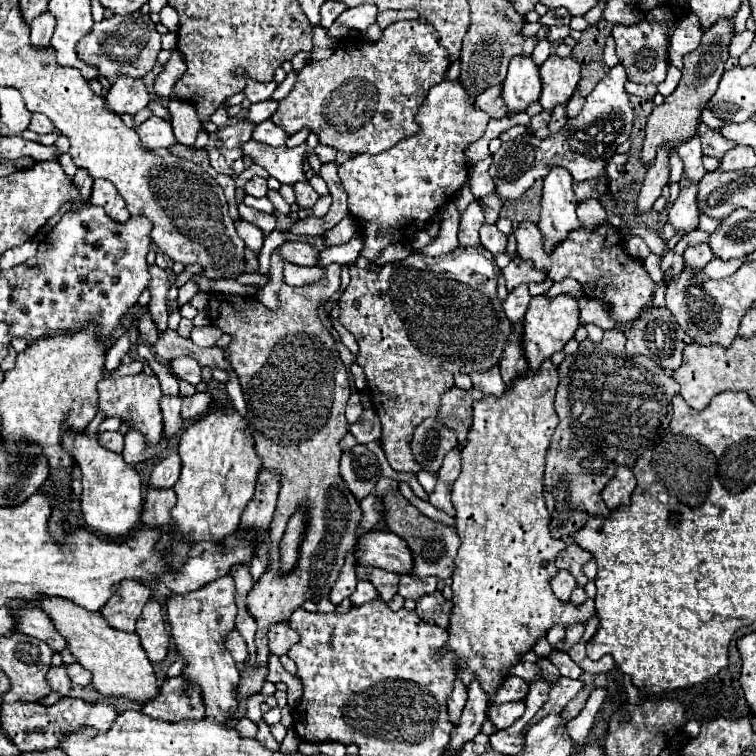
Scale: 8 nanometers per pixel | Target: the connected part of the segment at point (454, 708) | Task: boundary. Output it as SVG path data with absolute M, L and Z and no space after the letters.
M461 672L457 674L457 680L455 680L455 688L449 696L449 716L451 716L451 722L457 724L459 722L459 716L461 716L461 710L465 706L465 700L467 700L467 688L461 680Z

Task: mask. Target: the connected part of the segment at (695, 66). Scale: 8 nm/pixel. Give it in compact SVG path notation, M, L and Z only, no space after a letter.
M719 20L717 24L713 24L713 28L709 28L703 34L697 50L685 54L683 70L681 70L683 76L681 76L679 86L675 88L675 92L671 96L665 98L665 104L655 106L655 110L647 118L645 140L643 140L643 148L641 148L641 160L643 162L653 162L655 156L657 156L657 150L661 146L667 146L669 150L675 150L683 142L697 136L701 112L707 106L707 102L711 100L711 96L715 94L717 84L721 80L721 74L723 74L723 64L729 58L727 48L729 48L729 42L731 42L731 26L733 24L729 20Z

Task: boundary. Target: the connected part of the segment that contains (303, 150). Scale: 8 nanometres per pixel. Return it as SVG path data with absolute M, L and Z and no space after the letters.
M249 140L243 144L243 154L249 154L255 164L263 166L273 178L285 182L285 184L297 184L301 180L307 180L303 164L307 156L307 144L303 142L297 148L289 146L269 146L257 140Z

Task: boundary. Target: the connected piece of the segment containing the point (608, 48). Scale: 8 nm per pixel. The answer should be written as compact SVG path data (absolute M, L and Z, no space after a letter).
M611 36L607 38L605 48L603 48L603 60L605 60L607 66L615 66L615 64L619 64L619 60L617 60L617 56L615 56L615 44L613 44L613 38L611 38Z

